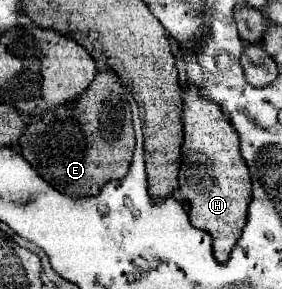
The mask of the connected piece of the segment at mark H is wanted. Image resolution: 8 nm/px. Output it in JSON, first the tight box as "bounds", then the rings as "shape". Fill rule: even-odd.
{"bounds":[180,86,252,262],"shape":[[[188,86],[182,90],[184,94],[184,144],[182,144],[182,164],[180,164],[180,200],[184,210],[190,216],[190,222],[194,228],[206,230],[212,236],[212,248],[214,248],[214,258],[218,262],[226,262],[230,258],[232,248],[236,246],[242,228],[246,226],[246,216],[248,216],[248,204],[252,200],[252,182],[248,174],[248,166],[240,156],[240,138],[232,124],[224,118],[222,110],[218,104],[210,100],[202,100],[198,90]]]}

